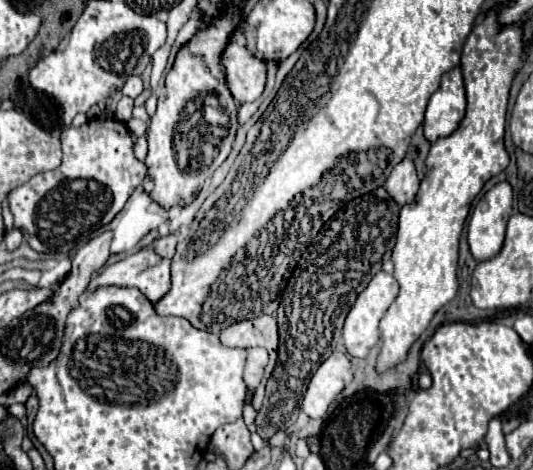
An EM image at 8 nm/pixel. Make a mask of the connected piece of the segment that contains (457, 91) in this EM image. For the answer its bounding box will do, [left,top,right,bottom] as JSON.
[423,67,465,143]

